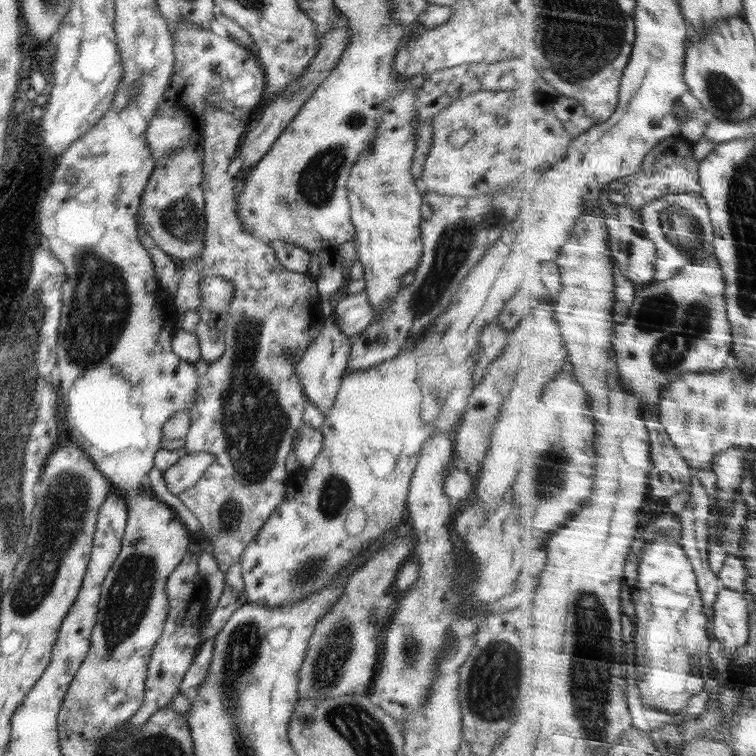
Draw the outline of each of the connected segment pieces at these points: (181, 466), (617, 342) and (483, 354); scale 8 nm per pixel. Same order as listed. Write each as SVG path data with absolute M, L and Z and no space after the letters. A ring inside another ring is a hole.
M186 453L181 456L176 464L163 471L168 490L179 497L198 482L211 462L212 456L208 453Z
M714 254L710 257L706 257L703 261L693 262L688 267L683 268L680 276L676 278L671 278L666 281L656 283L646 290L638 291L634 306L631 310L631 315L628 320L622 324L617 324L616 335L614 335L614 350L616 350L616 358L618 358L618 372L620 372L620 380L626 388L626 392L634 394L636 398L640 398L644 402L644 416L645 408L650 408L650 406L661 406L662 403L662 392L664 388L667 388L676 382L679 376L686 374L686 372L716 372L721 371L732 365L733 354L734 354L734 328L732 328L732 322L728 318L728 299L727 299L727 280L724 276L724 269L722 268L722 263L720 263L720 257Z
M492 321L483 328L483 339L478 348L478 364L476 364L476 368L474 368L472 373L474 384L482 381L482 377L486 375L484 372L488 365L492 364L492 361L500 355L508 340L508 332L500 327L496 321Z

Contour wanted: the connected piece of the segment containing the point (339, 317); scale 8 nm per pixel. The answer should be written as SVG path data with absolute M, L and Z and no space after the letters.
M362 291L356 294L348 293L333 310L339 329L350 339L366 332L375 319L375 310L370 304L368 293Z

